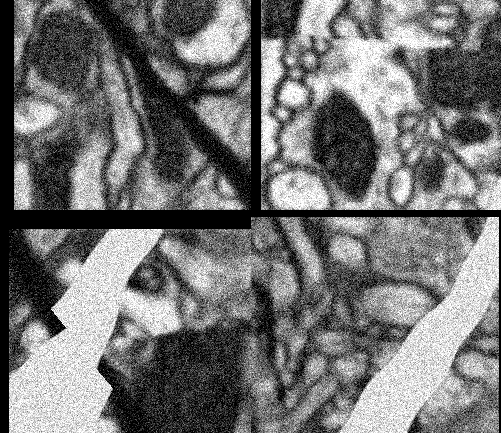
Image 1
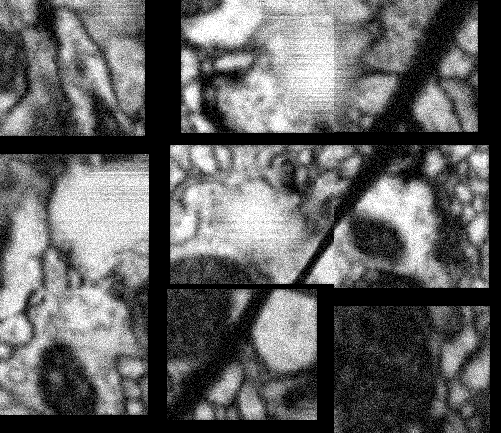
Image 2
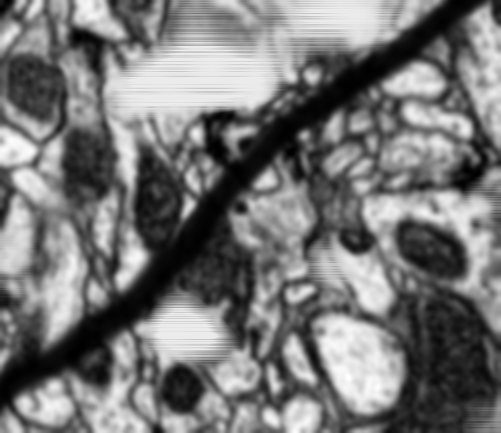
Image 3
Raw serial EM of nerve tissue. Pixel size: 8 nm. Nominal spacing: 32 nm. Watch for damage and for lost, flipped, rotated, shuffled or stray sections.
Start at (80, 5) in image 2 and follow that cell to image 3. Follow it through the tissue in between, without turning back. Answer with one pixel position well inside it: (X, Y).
(92, 14)

